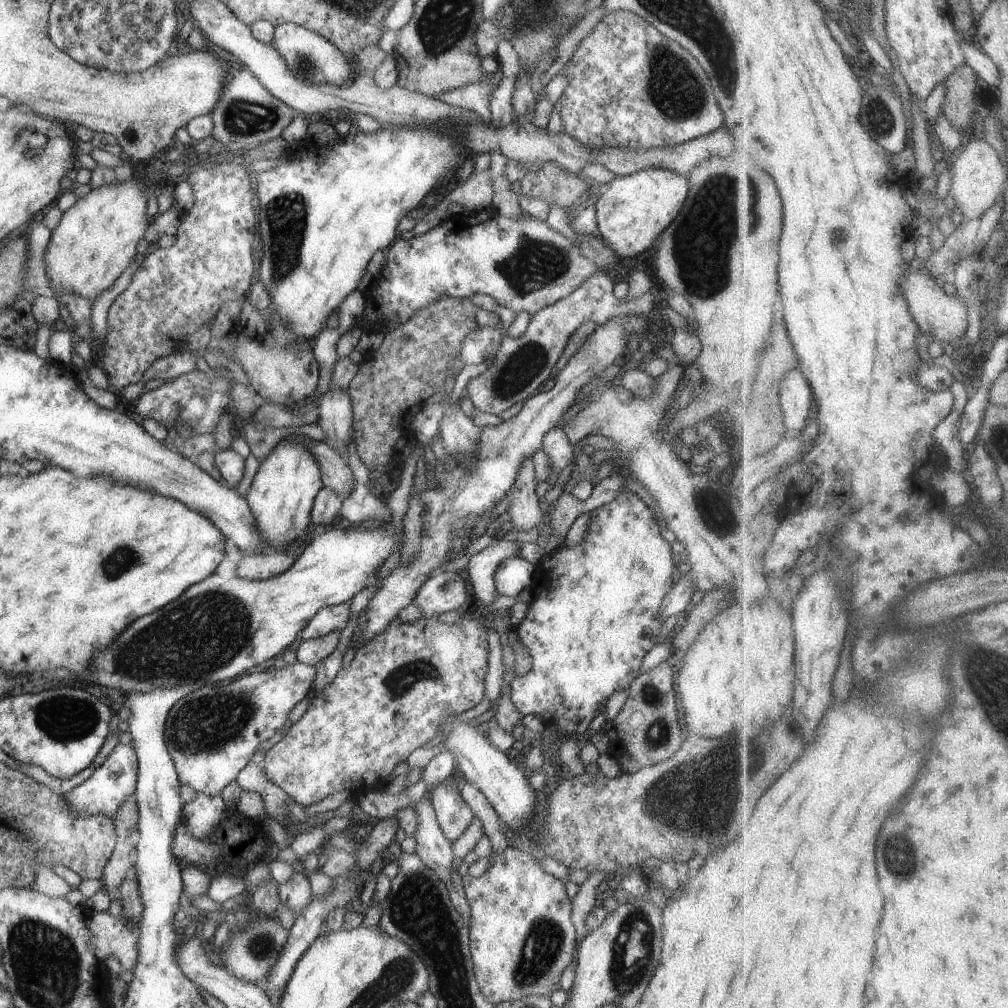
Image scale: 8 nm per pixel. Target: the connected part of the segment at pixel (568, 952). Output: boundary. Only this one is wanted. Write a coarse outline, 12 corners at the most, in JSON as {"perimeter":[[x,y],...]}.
{"perimeter":[[524,847],[462,878],[474,978],[548,996],[574,960],[565,882]]}

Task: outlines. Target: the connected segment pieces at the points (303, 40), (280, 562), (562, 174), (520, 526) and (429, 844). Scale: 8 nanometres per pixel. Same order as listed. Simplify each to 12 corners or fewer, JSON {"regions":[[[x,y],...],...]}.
{"regions":[[[292,23],[272,44],[294,76],[344,87],[352,70],[342,52]],[[241,554],[238,577],[263,581],[284,574],[294,554]],[[545,162],[519,182],[526,198],[569,212],[589,180]],[[526,458],[512,485],[507,512],[528,532],[543,518],[534,462]],[[428,795],[418,801],[415,853],[448,884],[453,842]]]}

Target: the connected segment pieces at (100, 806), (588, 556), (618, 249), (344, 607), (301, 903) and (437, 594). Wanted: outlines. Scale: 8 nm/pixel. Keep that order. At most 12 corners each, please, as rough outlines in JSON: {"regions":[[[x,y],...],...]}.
{"regions":[[[118,743],[103,765],[62,794],[72,810],[116,822],[133,799],[138,759]],[[640,495],[546,553],[512,704],[589,734],[658,642],[677,557]],[[616,175],[595,202],[598,238],[620,259],[678,216],[688,177]],[[351,602],[322,608],[300,632],[299,641],[342,632]],[[306,872],[278,884],[280,903],[295,918],[312,900]],[[431,576],[412,604],[436,619],[469,603],[467,577]]]}

